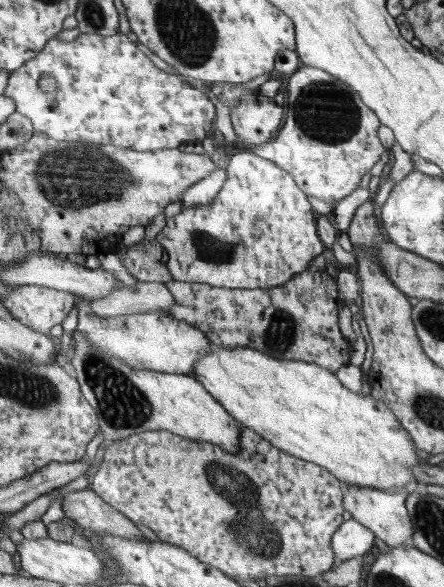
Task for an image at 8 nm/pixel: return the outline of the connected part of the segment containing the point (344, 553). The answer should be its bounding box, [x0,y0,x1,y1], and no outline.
[332,518,375,561]

